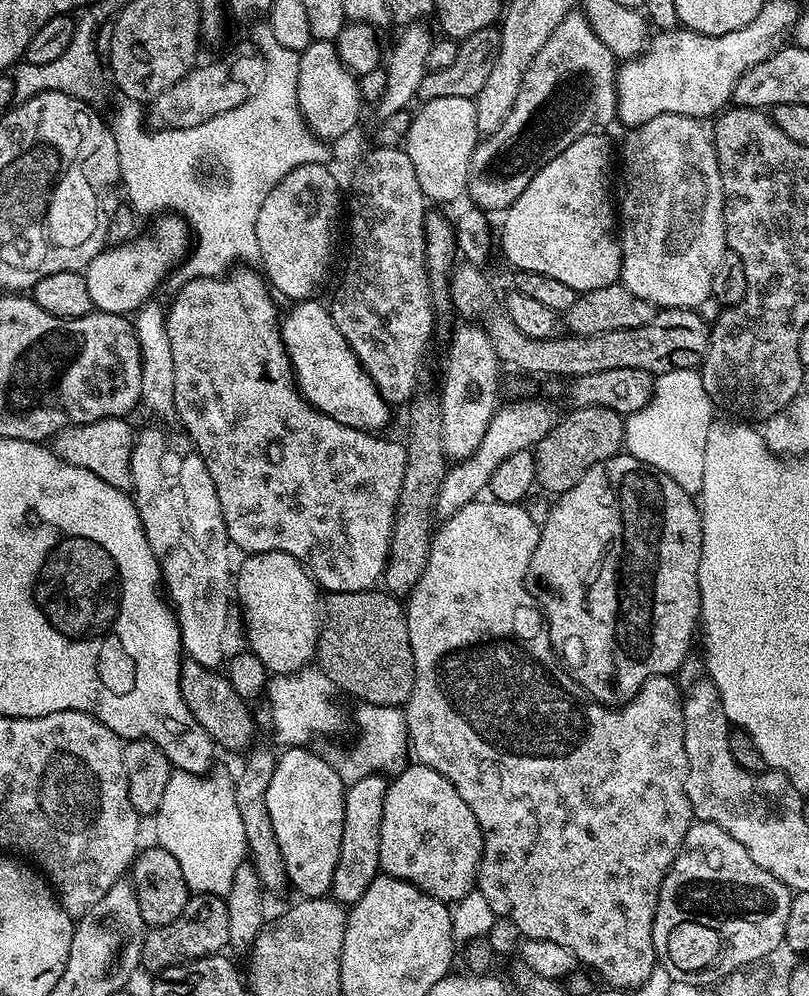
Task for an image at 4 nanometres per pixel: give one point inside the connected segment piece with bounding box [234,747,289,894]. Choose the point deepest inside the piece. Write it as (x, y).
(250, 785)

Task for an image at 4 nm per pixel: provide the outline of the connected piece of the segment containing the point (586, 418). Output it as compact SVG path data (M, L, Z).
M582 407L574 408L574 411L562 416L555 422L546 434L533 448L535 458L535 483L545 488L552 496L557 496L570 490L579 481L590 466L596 465L611 456L617 455L624 441L624 420L619 412L608 410L606 407Z

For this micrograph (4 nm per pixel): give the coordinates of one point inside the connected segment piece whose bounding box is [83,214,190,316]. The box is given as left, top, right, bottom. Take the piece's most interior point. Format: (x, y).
(122, 279)

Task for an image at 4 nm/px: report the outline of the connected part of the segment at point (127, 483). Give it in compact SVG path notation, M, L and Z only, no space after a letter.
M115 416L102 418L89 424L68 424L56 433L50 447L70 466L78 466L82 470L90 470L90 474L98 474L102 482L110 482L115 488L131 489L131 452L134 439L134 428L128 425L127 419Z

